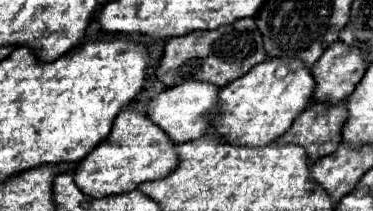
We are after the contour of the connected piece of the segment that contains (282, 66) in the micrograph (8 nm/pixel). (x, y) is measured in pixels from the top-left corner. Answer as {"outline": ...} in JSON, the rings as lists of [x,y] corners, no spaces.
{"outline":[[[270,58],[256,64],[246,76],[226,84],[220,90],[222,112],[214,120],[214,132],[232,144],[266,146],[280,138],[290,124],[308,108],[314,96],[314,76],[302,60]]]}

